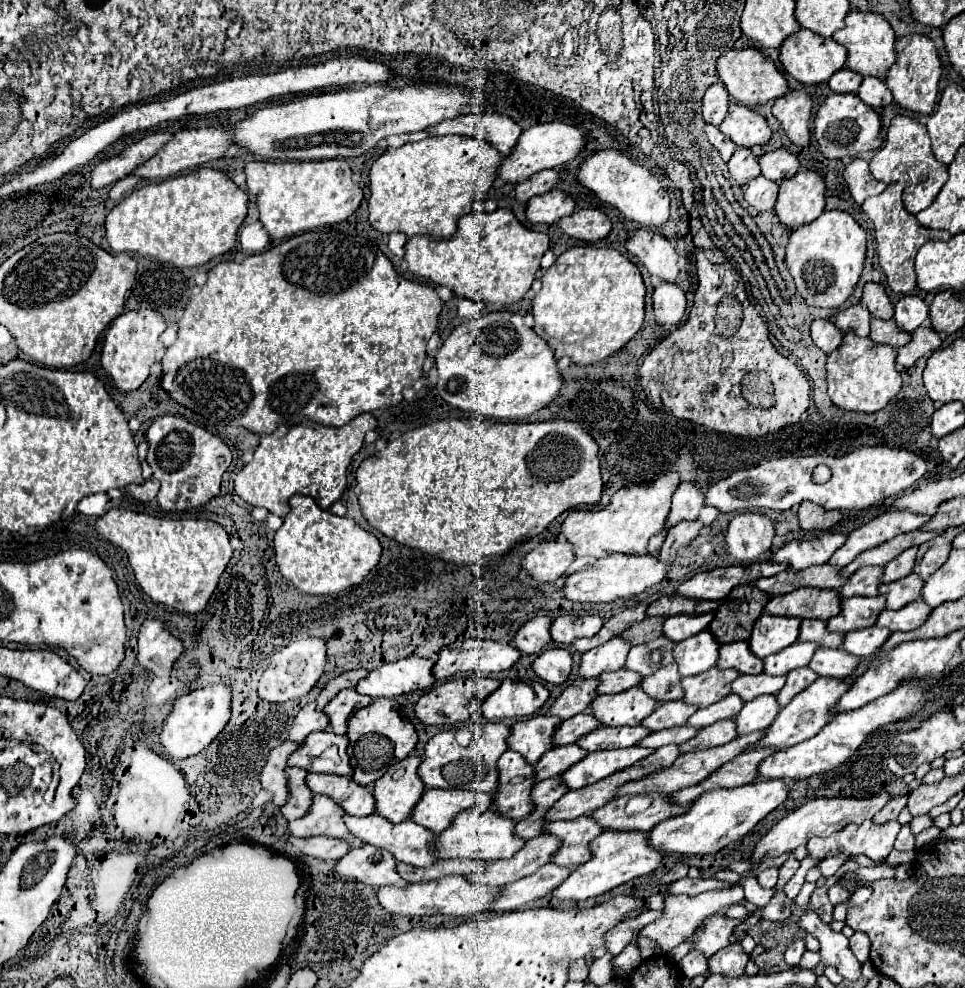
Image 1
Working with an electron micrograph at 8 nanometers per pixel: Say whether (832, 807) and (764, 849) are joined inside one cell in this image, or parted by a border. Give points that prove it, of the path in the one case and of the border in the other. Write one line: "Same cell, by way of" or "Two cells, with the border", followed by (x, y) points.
Same cell, by way of (798, 826)

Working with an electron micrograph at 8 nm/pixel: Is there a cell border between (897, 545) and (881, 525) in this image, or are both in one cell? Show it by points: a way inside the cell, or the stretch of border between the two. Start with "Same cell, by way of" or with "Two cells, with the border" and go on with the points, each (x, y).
Two cells, with the border (841, 569), (850, 564), (852, 560), (855, 560), (862, 552), (875, 548), (900, 534), (907, 534), (908, 532), (920, 529)

